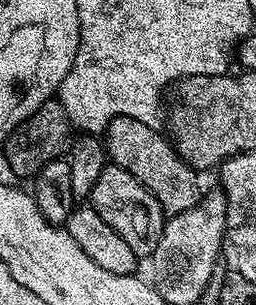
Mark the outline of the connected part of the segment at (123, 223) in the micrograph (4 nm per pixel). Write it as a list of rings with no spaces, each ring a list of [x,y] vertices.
[[[115,164],[105,165],[104,171],[94,182],[90,205],[126,244],[130,244],[130,249],[136,253],[137,259],[144,260],[152,255],[154,248],[158,248],[158,240],[164,231],[166,215],[164,209],[158,204],[158,200],[146,187],[126,168]]]

